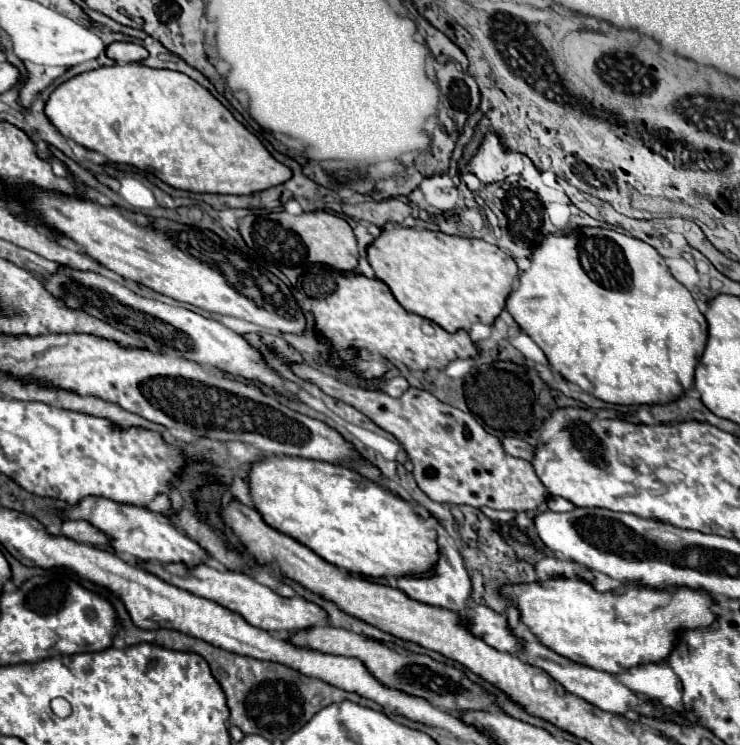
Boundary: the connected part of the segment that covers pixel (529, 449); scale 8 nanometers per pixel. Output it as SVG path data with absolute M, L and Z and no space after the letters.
M503 438L503 448L511 456L517 456L523 460L533 460L533 456L535 456L535 444L527 442L523 438Z

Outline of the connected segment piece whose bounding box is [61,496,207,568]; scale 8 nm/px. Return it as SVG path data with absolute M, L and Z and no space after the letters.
M87 496L77 506L67 506L61 512L61 516L65 520L67 518L73 518L73 520L83 518L83 520L91 522L93 526L97 526L101 532L105 532L111 538L111 546L115 548L115 552L125 558L141 558L141 560L159 562L159 564L183 562L187 568L193 568L193 566L201 564L207 556L207 552L195 540L181 534L171 522L165 522L155 512L149 512L149 510L143 510L137 506L117 504L113 500Z

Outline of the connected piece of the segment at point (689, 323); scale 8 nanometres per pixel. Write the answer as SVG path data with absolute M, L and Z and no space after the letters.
M575 228L569 234L545 236L545 240L541 240L541 244L531 254L531 266L525 272L521 272L519 286L509 294L505 310L513 316L519 328L525 334L529 334L529 338L545 352L553 370L557 370L565 380L581 386L585 392L593 394L595 398L611 404L667 404L679 398L685 390L693 386L695 366L707 344L707 320L699 312L691 292L669 274L665 258L647 242L621 234L611 228Z

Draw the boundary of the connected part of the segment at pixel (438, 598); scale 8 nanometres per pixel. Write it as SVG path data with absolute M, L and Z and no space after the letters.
M441 532L439 546L441 546L441 558L439 558L439 564L437 564L433 576L429 576L429 578L399 578L397 586L399 586L401 592L405 592L409 598L413 598L417 602L447 608L447 610L453 610L453 612L461 612L469 606L471 580L469 580L469 574L463 566L459 552L455 550L455 542L447 532Z

